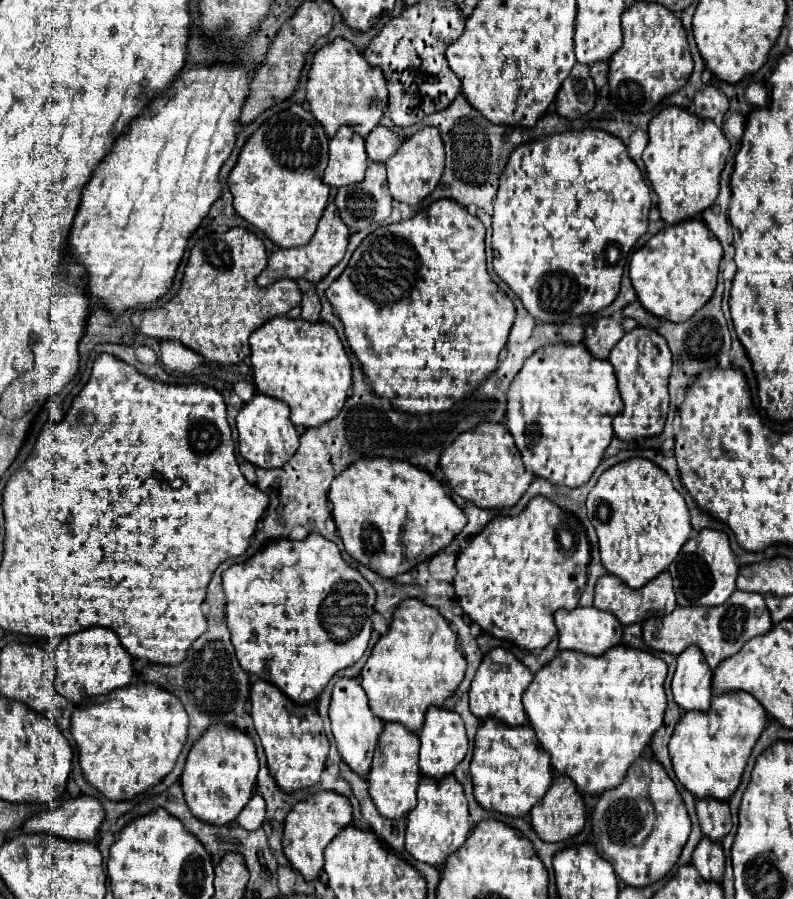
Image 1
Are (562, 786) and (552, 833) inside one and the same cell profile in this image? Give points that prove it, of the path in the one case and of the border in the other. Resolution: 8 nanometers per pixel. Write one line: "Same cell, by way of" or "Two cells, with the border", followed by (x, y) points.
Same cell, by way of (553, 801), (557, 827)

